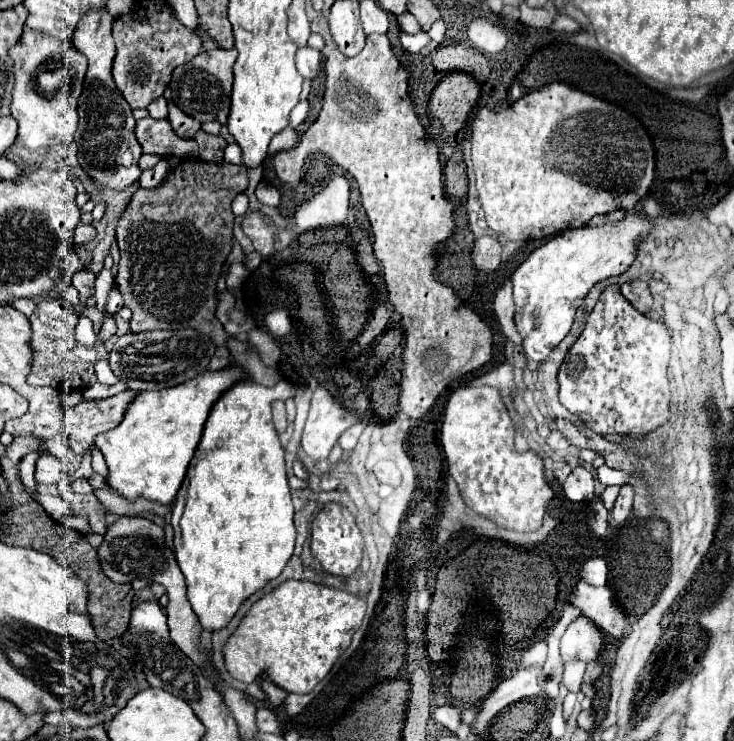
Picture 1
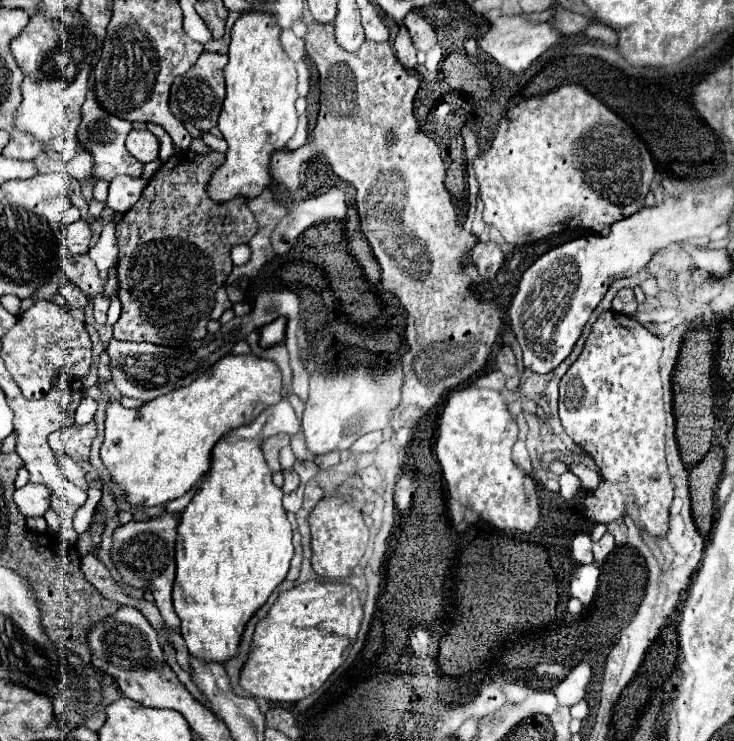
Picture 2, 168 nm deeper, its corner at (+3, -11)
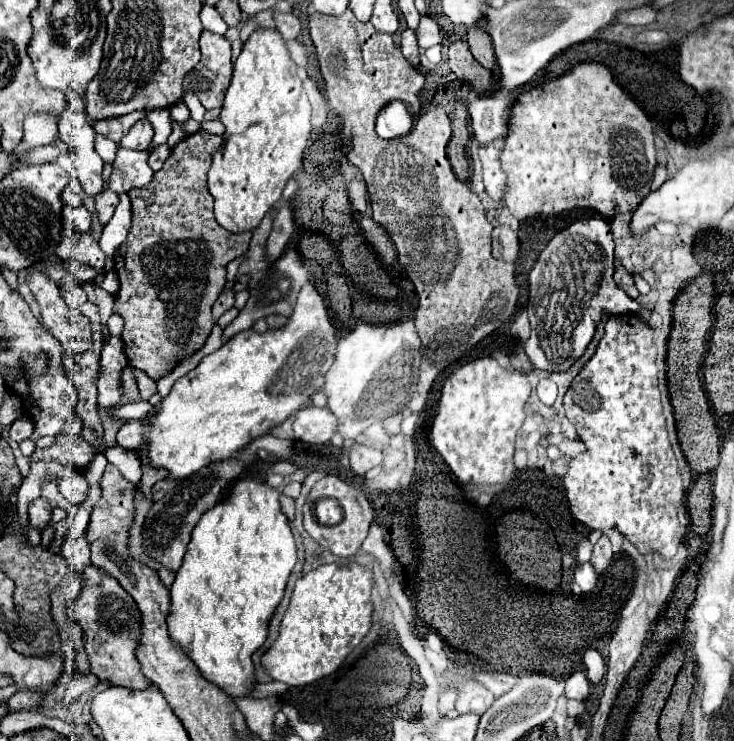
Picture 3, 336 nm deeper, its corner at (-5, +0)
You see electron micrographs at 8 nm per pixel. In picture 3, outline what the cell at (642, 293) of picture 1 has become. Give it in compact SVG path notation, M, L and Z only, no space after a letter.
M616 259L616 271L614 271L614 281L616 281L616 285L620 287L620 289L624 289L632 299L636 299L640 293L638 293L638 289L636 289L636 285L634 285L634 279L632 279L632 275L620 265L620 261Z

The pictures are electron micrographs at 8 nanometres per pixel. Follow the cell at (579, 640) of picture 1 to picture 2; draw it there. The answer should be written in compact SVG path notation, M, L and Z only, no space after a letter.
M588 662L576 664L568 672L568 676L554 688L554 694L558 696L558 702L562 706L572 706L578 700L582 700L584 694L586 694L586 686L590 682L590 676L592 676L592 668L590 668Z

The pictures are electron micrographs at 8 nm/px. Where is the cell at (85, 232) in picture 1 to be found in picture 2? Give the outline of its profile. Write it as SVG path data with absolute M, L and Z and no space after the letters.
M78 220L74 224L68 224L64 230L66 246L72 254L86 254L90 248L90 224L84 220Z

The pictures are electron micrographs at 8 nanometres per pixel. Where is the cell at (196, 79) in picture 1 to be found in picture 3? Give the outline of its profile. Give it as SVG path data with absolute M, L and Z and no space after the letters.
M202 31L202 59L184 79L184 89L196 93L204 109L220 109L232 75L231 44L222 35Z

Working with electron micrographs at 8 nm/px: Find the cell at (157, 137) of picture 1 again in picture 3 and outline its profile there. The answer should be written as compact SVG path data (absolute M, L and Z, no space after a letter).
M140 119L132 125L132 129L128 129L128 133L120 139L120 145L122 147L128 147L128 149L136 149L136 151L142 151L142 149L148 149L148 145L152 143L152 137L154 137L154 129L152 125L148 123L148 119Z

